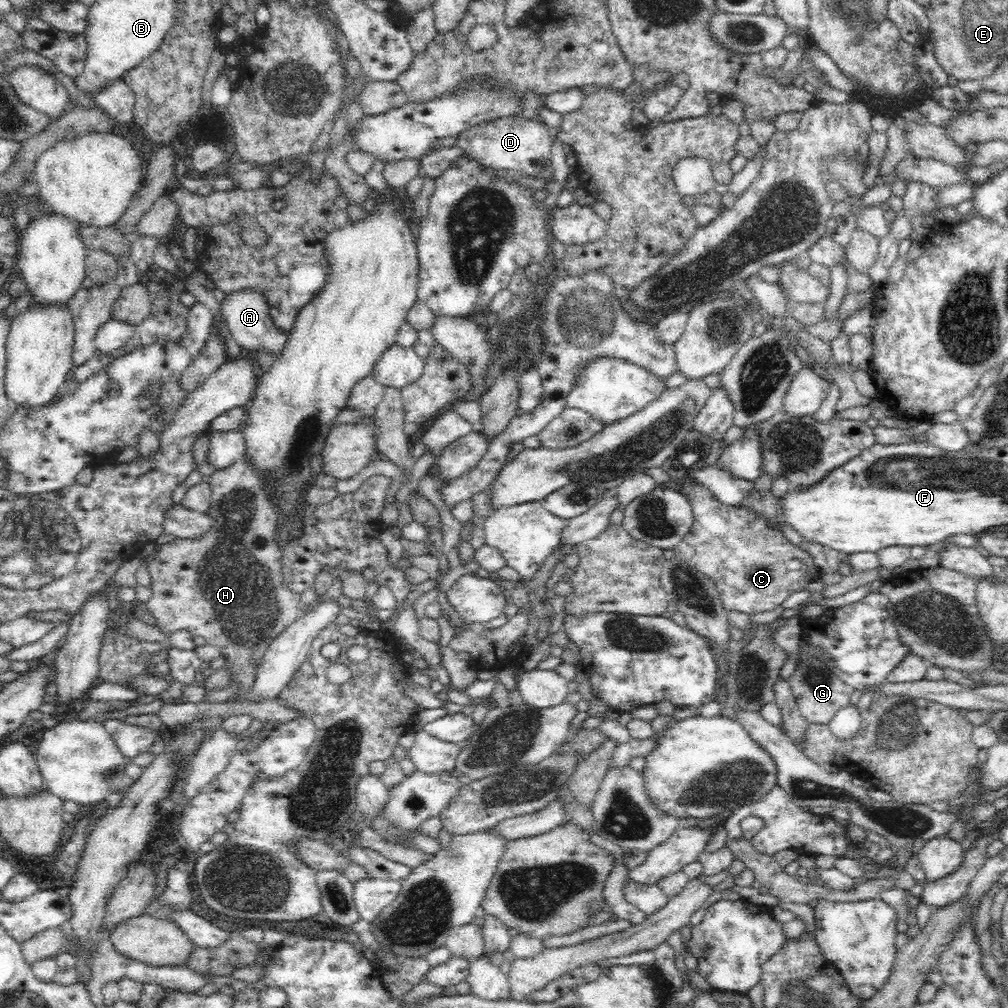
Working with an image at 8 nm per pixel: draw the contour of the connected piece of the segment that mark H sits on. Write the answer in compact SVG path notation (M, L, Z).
M244 458L215 471L208 483L212 502L206 515L212 518L212 524L205 534L197 538L174 538L156 547L152 560L147 564L153 594L146 602L146 608L165 635L186 631L192 636L202 636L220 651L220 656L226 660L224 667L232 669L230 680L224 687L231 687L236 692L220 703L239 703L248 701L259 661L269 644L304 612L300 610L301 593L292 592L284 580L281 569L283 554L275 541L280 507L272 503L260 473Z

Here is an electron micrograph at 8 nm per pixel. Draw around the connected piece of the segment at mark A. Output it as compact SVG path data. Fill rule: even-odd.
M243 289L226 296L220 303L220 312L226 321L232 338L248 350L260 350L266 348L268 352L274 352L274 356L280 356L282 346L288 341L289 334L281 332L274 325L271 310L264 293L256 289Z

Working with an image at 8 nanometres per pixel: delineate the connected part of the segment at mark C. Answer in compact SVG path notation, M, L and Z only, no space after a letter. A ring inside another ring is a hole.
M686 480L682 485L681 493L691 504L694 522L688 535L673 548L676 560L686 562L696 570L702 571L702 574L715 582L726 610L745 612L750 615L774 610L792 593L800 592L800 589L804 589L808 582L820 574L819 568L814 564L813 556L804 548L794 546L783 532L779 532L774 527L768 527L768 521L762 515L756 515L754 511L744 506L722 504L711 490L697 480Z

